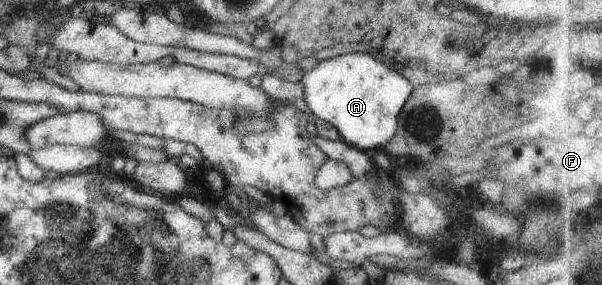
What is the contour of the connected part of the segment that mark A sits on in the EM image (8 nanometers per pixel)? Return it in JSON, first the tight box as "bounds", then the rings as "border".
{"bounds":[301,52,414,154],"border":[[[355,52],[318,61],[301,74],[302,99],[314,115],[336,128],[341,140],[367,154],[381,150],[396,131],[396,117],[414,86],[370,54]]]}

